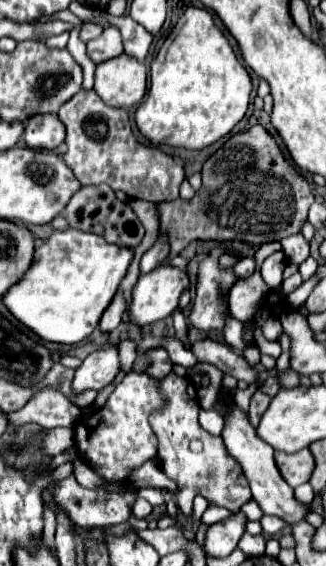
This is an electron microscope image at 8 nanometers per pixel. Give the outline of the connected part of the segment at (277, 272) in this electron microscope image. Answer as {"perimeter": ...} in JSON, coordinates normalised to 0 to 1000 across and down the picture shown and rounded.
{"perimeter":[[[840,443],[828,454],[816,454],[810,472],[804,472],[804,489],[810,489],[822,507],[865,500],[871,472],[877,472],[877,454],[871,454],[865,443]]]}

